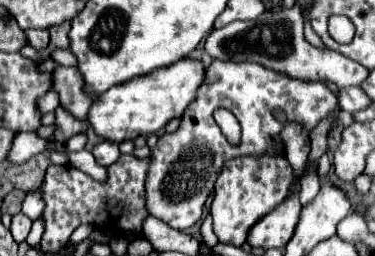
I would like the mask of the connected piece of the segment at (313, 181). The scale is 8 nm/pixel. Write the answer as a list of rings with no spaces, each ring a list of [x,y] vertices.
[[[308,172],[304,178],[302,178],[302,188],[300,188],[300,202],[302,204],[308,204],[320,190],[320,178],[318,178],[317,172]]]

